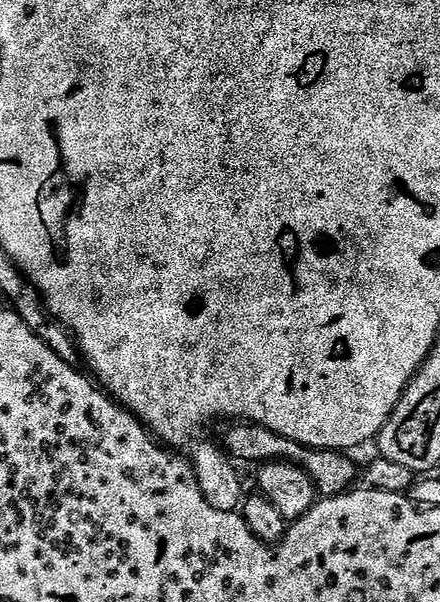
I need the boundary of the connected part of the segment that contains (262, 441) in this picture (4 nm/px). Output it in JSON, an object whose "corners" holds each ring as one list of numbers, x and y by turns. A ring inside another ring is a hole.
{"corners":[[234,423,226,433,224,449,235,462,254,461,265,463,268,461,291,461,299,465,312,479,322,497,335,497,347,492,355,484,353,456,333,449,309,449,307,445,296,443,284,435,276,435,276,431,268,431,263,425,249,423]]}

